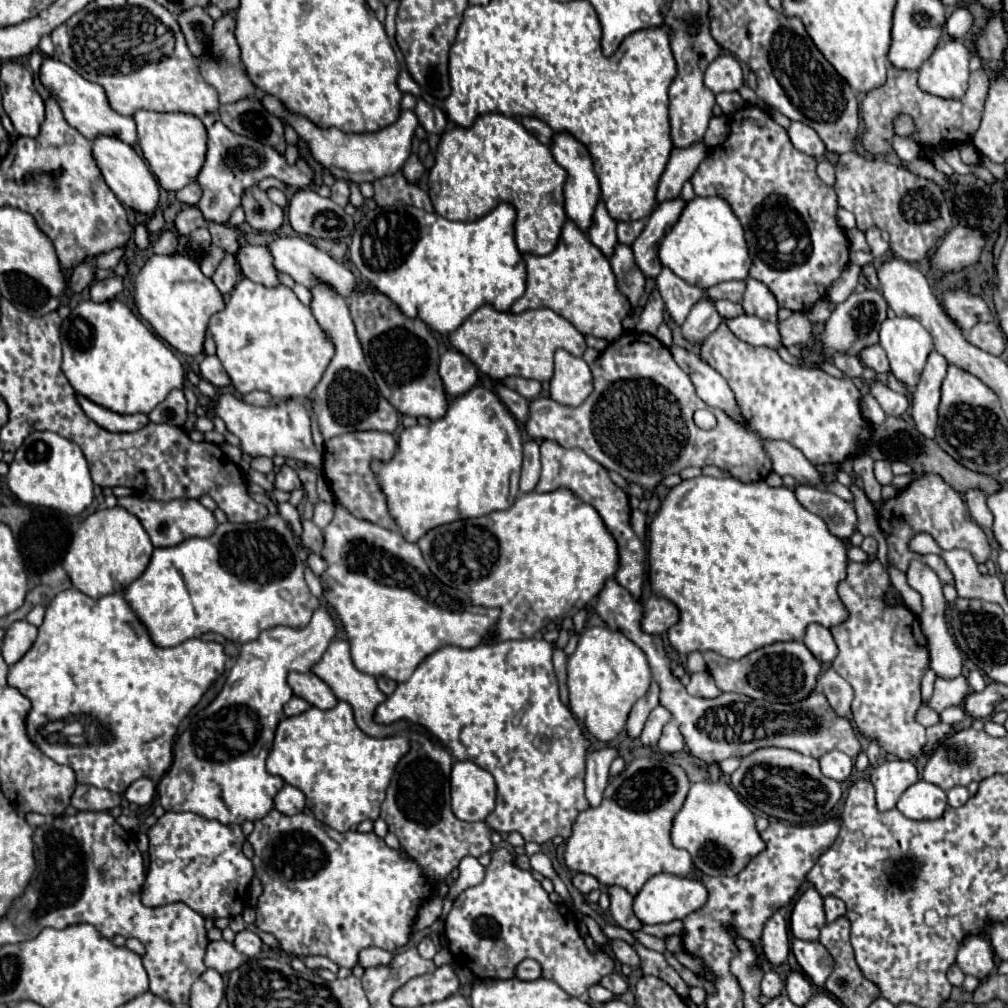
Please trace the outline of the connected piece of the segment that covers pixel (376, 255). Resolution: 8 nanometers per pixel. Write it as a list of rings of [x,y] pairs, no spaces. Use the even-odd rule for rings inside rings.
[[[498,204],[492,212],[474,222],[450,222],[438,214],[428,214],[416,206],[374,208],[358,222],[350,262],[378,292],[390,296],[406,316],[422,318],[434,332],[448,334],[456,330],[474,310],[490,302],[506,312],[526,290],[526,262],[514,240],[516,210],[512,204]]]

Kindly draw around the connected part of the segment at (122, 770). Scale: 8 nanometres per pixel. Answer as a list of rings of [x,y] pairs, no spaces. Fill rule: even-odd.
[[[68,588],[62,590],[46,608],[46,618],[42,622],[42,626],[38,628],[38,638],[34,642],[34,646],[26,652],[26,656],[22,660],[18,660],[10,672],[8,672],[8,684],[12,688],[18,688],[30,702],[32,702],[32,710],[28,714],[26,726],[28,726],[28,736],[30,740],[54,762],[58,764],[66,764],[70,768],[74,768],[76,772],[76,780],[78,784],[90,784],[96,788],[106,788],[112,790],[116,794],[124,794],[126,788],[138,780],[138,778],[150,778],[154,782],[158,782],[162,778],[162,774],[170,768],[172,764],[172,744],[174,744],[174,736],[178,730],[178,724],[182,722],[184,716],[188,716],[188,712],[200,702],[202,694],[212,686],[212,682],[224,674],[226,670],[226,660],[230,656],[226,656],[224,652],[224,644],[218,642],[202,642],[198,638],[190,638],[174,648],[160,648],[152,642],[146,626],[140,624],[138,616],[132,612],[130,604],[126,604],[122,594],[108,594],[102,596],[100,600],[92,600],[90,596],[82,594],[76,588]],[[72,724],[84,724],[84,742],[76,742],[76,738],[72,738]]]

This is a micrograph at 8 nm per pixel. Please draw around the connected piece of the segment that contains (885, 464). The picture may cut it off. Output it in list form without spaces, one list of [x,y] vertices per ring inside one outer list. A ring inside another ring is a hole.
[[[888,460],[874,462],[874,474],[876,474],[876,480],[880,484],[892,484],[892,480],[894,480],[894,474],[890,470],[890,462]]]

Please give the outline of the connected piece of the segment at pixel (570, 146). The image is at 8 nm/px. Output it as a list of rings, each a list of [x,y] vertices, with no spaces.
[[[556,132],[552,136],[550,150],[554,154],[554,160],[568,172],[566,186],[564,186],[566,214],[568,214],[570,220],[574,220],[578,224],[580,230],[586,232],[590,228],[590,224],[592,224],[592,214],[594,214],[594,208],[596,208],[596,204],[600,200],[600,186],[598,186],[598,178],[594,174],[594,164],[592,164],[590,152],[582,142],[572,138],[572,134],[568,134],[568,132]]]

